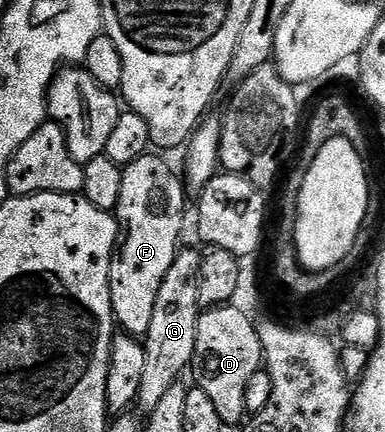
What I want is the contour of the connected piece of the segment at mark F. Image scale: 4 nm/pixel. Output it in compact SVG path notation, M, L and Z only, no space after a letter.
M148 155L125 166L121 199L114 211L119 223L119 239L111 257L111 309L115 312L116 326L140 339L146 338L149 323L153 320L153 307L157 303L157 291L161 291L161 283L165 283L165 275L169 275L169 267L173 267L173 259L180 251L178 235L184 210L189 205L184 182L166 166L162 156L155 156Z

